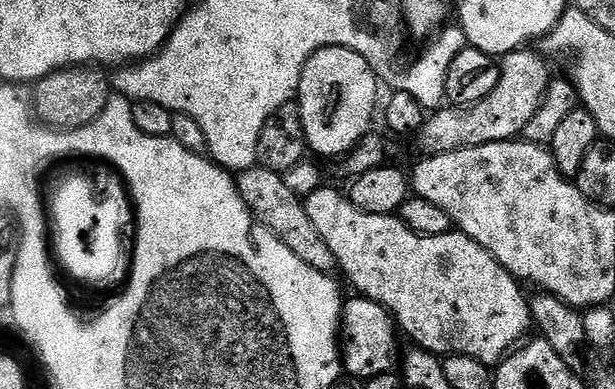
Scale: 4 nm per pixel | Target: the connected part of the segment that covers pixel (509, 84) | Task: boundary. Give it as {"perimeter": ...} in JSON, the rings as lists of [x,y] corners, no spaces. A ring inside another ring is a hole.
{"perimeter":[[[523,47],[507,53],[501,58],[502,74],[492,95],[484,95],[484,99],[471,105],[447,104],[427,116],[422,130],[416,135],[419,154],[429,155],[434,149],[439,149],[442,153],[460,151],[464,147],[480,147],[484,143],[521,138],[552,80],[550,65],[545,60],[550,62],[537,48],[534,50],[534,47]]]}

